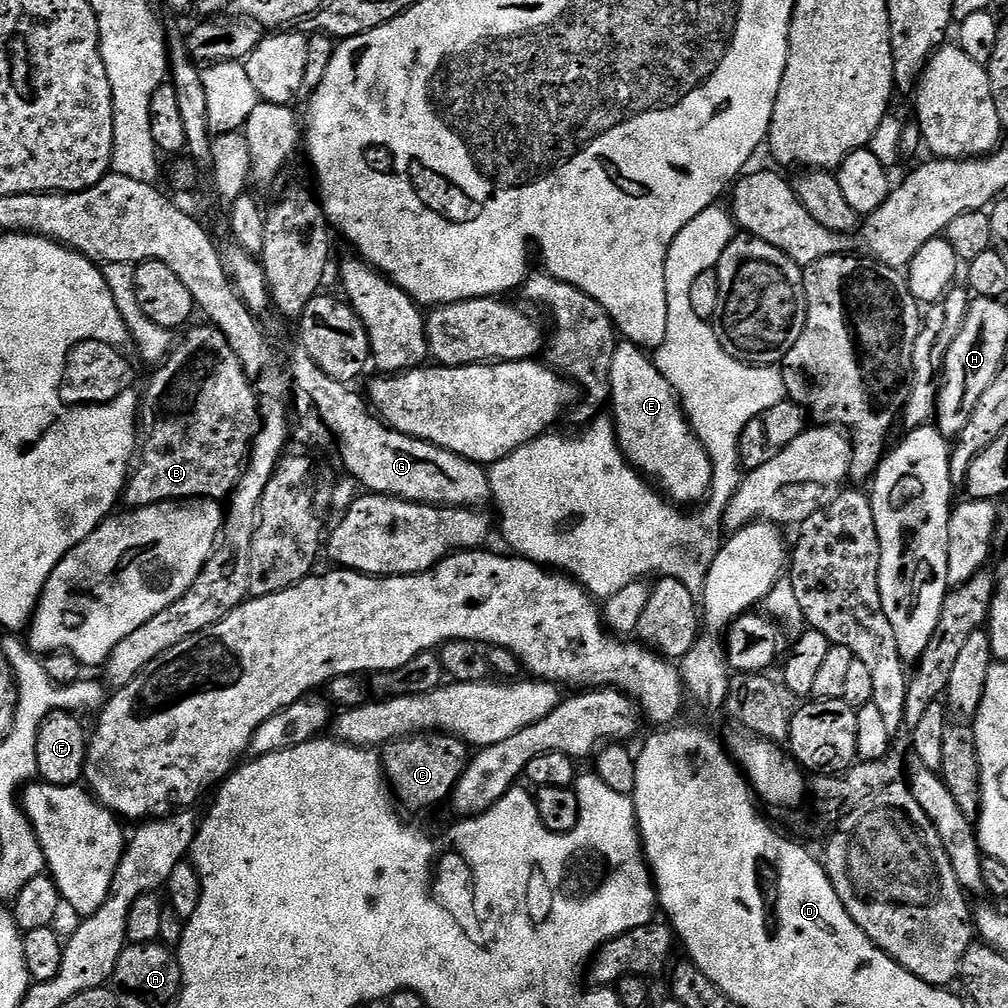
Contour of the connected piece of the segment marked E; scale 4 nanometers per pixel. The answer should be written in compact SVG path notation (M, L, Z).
M621 339L614 350L614 362L610 362L610 386L610 416L616 425L616 443L623 450L629 464L651 481L671 503L677 506L699 505L712 487L712 464L702 442L692 431L689 417L681 408L675 390L658 370L655 359L632 340Z

